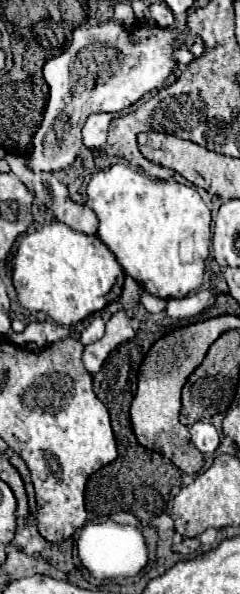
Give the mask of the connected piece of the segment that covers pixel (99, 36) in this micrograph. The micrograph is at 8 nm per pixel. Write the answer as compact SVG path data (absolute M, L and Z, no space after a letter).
M107 19L101 25L79 25L73 31L73 41L67 51L53 57L43 67L43 77L49 85L49 101L41 127L33 137L31 156L24 157L29 168L56 172L69 167L83 149L81 129L85 119L93 113L119 115L135 105L147 93L157 91L175 71L177 61L173 53L187 47L189 31L175 27L161 27L149 21L135 21L129 27Z

